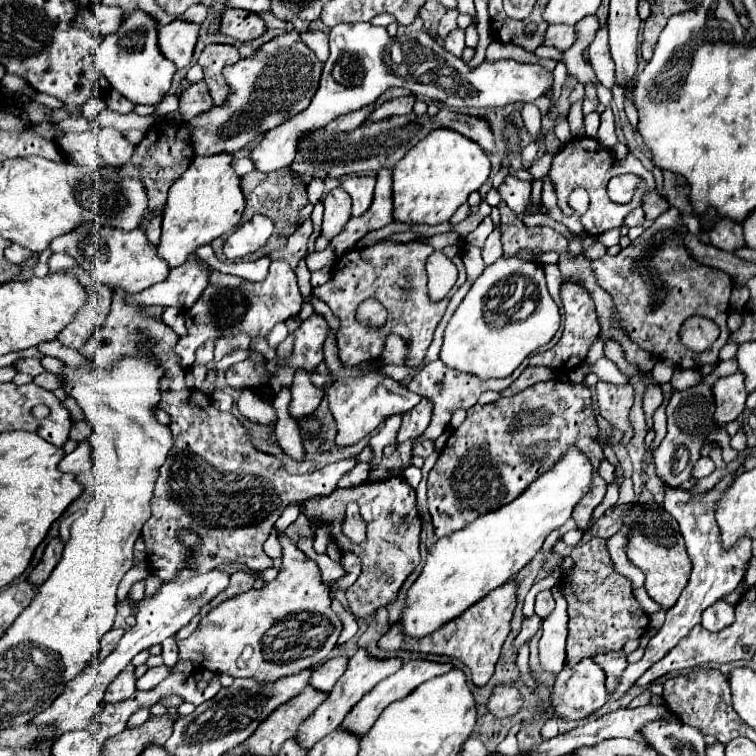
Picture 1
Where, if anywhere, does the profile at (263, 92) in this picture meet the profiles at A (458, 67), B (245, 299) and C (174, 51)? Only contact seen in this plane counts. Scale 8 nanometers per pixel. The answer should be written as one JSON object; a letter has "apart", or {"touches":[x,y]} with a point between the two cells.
{"A":{"touches":[304,109]},"B":"apart","C":"apart"}

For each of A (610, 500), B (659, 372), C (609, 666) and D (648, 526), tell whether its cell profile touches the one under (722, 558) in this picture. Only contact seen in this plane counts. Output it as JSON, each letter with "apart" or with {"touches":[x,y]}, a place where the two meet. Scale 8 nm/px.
{"A":"apart","B":"apart","C":{"touches":[618,677]},"D":{"touches":[686,550]}}

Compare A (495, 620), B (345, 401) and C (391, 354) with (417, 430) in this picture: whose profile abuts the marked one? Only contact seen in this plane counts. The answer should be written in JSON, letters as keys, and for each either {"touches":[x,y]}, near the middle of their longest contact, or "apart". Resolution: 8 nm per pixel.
{"A":"apart","B":{"touches":[412,407]},"C":"apart"}

